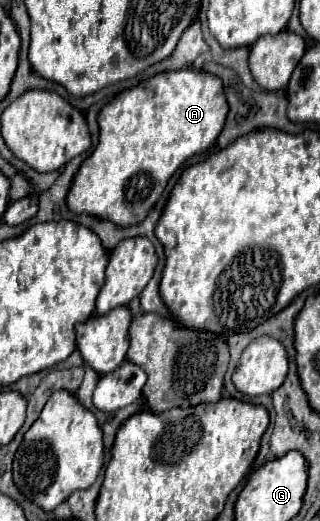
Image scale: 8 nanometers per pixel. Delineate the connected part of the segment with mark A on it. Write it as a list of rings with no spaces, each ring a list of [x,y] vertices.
[[[192,67],[158,73],[140,85],[118,93],[100,113],[100,141],[94,153],[80,165],[68,193],[68,207],[74,213],[88,213],[114,221],[118,227],[140,223],[164,193],[168,179],[192,155],[206,151],[224,129],[228,103],[222,81],[216,75]]]

